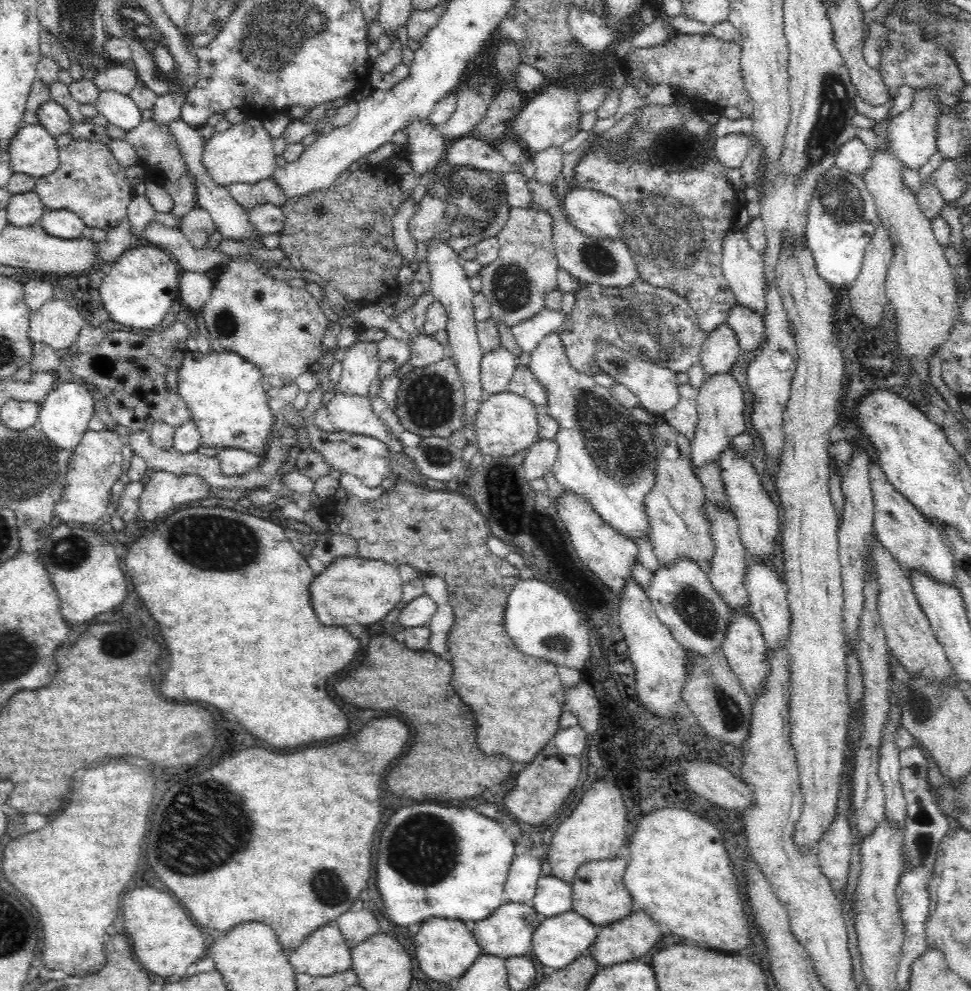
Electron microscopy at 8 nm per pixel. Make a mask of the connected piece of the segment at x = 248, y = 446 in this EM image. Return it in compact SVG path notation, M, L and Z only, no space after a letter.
M216 346L212 348L212 350L207 354L202 354L199 351L191 352L189 351L187 355L184 356L182 360L182 364L180 366L180 370L178 372L178 380L177 380L177 389L179 390L180 397L188 410L190 410L191 420L196 423L197 431L200 433L201 439L201 446L206 447L220 447L221 449L244 449L247 452L250 452L254 455L263 456L265 453L265 445L266 440L268 440L268 434L270 434L270 426L273 423L273 416L270 413L270 407L268 406L268 388L264 384L262 373L260 369L256 367L254 364L248 363L248 361L244 361L237 353L222 350Z

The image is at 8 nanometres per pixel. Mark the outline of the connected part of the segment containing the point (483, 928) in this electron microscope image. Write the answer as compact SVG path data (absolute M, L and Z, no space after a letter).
M506 902L502 903L488 918L475 922L471 930L482 955L494 954L498 958L510 958L510 956L525 956L531 952L532 934L538 928L538 924L545 919L538 914L532 903Z

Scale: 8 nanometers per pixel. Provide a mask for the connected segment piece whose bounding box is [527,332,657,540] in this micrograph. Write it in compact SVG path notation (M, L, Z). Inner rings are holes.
M557 332L548 334L532 350L527 368L545 389L546 415L558 423L558 432L553 438L558 443L558 455L551 469L557 482L564 491L575 492L587 500L604 522L617 532L623 532L627 538L634 540L636 536L647 536L648 519L644 513L644 496L654 487L657 466L657 451L652 443L649 425L633 419L628 409L611 396L608 388L599 386L591 376L572 369L566 348Z

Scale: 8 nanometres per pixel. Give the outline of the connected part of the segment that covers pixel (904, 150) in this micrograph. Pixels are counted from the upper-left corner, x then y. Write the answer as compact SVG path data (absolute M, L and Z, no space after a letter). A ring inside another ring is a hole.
M932 87L918 88L915 91L913 103L908 110L897 113L897 116L889 121L890 150L893 155L902 163L902 166L910 170L918 170L936 154L936 92Z

